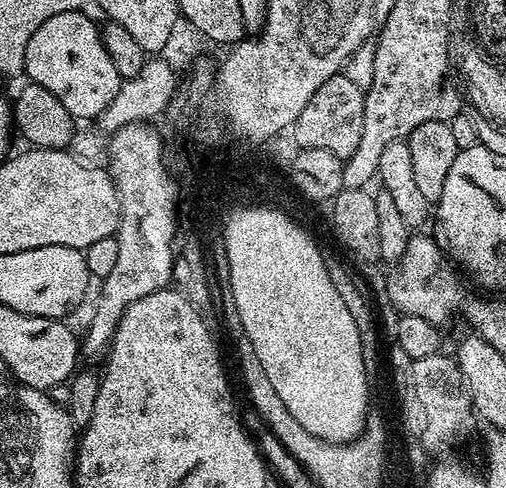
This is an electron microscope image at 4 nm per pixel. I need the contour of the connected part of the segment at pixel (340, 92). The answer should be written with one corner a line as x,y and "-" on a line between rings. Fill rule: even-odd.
345,72
332,76
320,84
316,96
308,100
304,112
300,112
294,121
292,135
299,143
301,149
324,148
324,152
332,152
332,156
348,159
360,144
360,135
364,129
364,100
366,95
363,90
352,80
348,80

